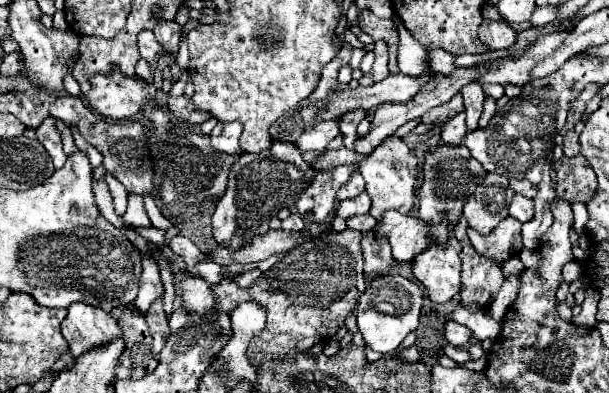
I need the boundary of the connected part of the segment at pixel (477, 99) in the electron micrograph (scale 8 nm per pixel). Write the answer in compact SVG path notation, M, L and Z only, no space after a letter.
M469 83L465 85L461 91L463 95L463 101L465 101L465 115L467 115L467 129L473 131L477 129L479 125L479 117L483 113L483 101L485 101L485 93L481 89L479 83Z

